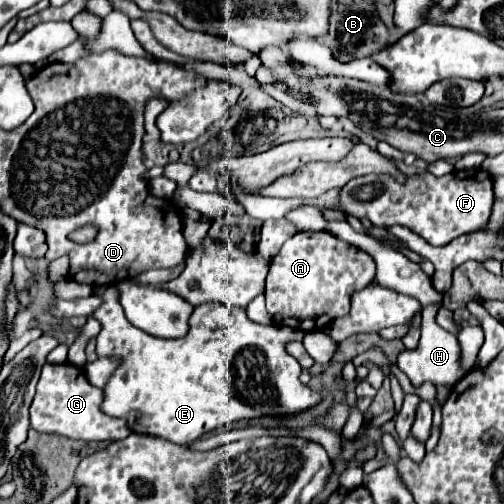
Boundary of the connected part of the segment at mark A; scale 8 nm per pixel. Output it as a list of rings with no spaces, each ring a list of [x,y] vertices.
[[[302,231],[290,237],[280,253],[272,259],[265,282],[266,309],[276,325],[288,325],[300,331],[320,331],[336,317],[348,315],[350,295],[358,289],[364,289],[376,277],[376,267],[370,255],[360,249],[354,249],[350,243],[334,239],[328,231]]]

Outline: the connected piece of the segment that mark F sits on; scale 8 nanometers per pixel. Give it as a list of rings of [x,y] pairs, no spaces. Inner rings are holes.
[[[466,169],[466,171],[454,171],[444,177],[434,177],[430,173],[420,173],[420,175],[406,175],[404,183],[398,183],[392,175],[388,173],[370,173],[362,177],[350,179],[342,193],[340,193],[340,209],[356,215],[356,217],[366,217],[372,221],[374,227],[392,227],[392,225],[402,225],[420,235],[424,241],[428,241],[434,247],[444,247],[458,235],[478,231],[486,225],[486,219],[490,217],[490,205],[494,201],[494,191],[492,191],[492,177],[488,171],[482,169]]]

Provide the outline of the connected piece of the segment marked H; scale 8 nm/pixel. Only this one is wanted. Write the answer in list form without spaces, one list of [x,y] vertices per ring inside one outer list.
[[[432,303],[422,309],[422,337],[420,337],[418,349],[414,349],[414,351],[406,349],[398,355],[398,367],[400,367],[400,371],[404,371],[410,377],[412,385],[420,385],[424,381],[432,381],[434,385],[440,385],[440,383],[454,385],[466,375],[466,371],[462,371],[462,365],[460,365],[462,347],[460,347],[458,339],[434,323],[438,309],[440,309],[440,303]]]

